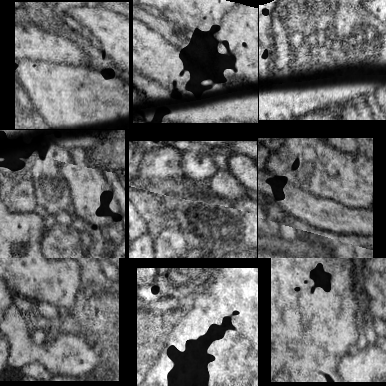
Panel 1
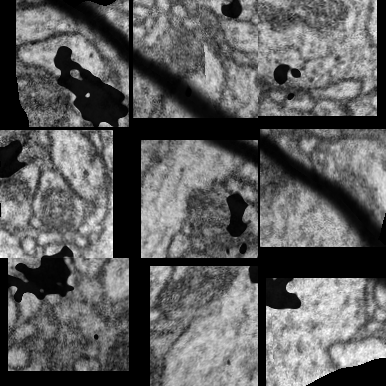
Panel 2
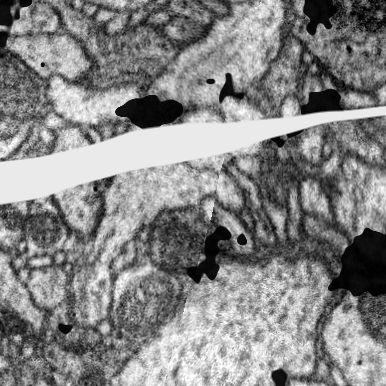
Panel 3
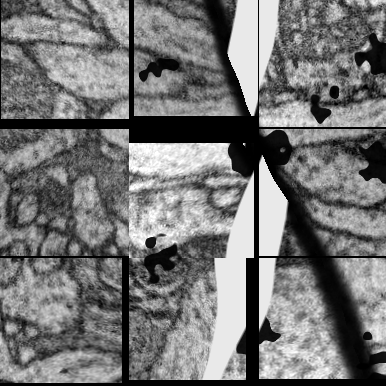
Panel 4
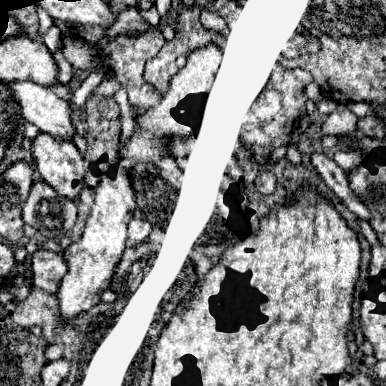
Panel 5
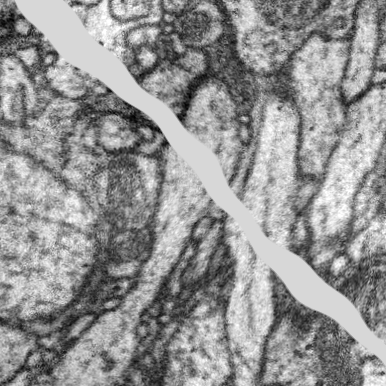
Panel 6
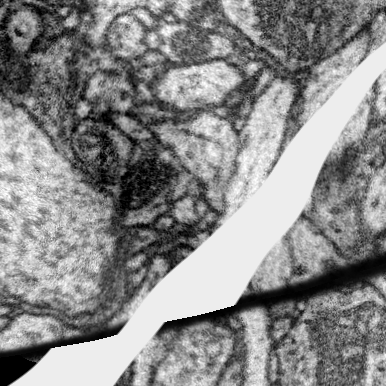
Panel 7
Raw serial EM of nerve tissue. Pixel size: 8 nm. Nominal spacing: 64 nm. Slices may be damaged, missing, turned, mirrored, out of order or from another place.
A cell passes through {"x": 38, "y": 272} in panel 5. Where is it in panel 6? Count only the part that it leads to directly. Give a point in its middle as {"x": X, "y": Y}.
{"x": 149, "y": 36}

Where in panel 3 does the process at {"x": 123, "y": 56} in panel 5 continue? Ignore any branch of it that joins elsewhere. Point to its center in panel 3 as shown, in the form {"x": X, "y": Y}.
{"x": 158, "y": 18}

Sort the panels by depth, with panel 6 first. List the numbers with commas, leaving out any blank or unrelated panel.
6, 4, 1, 7, 3, 2, 5

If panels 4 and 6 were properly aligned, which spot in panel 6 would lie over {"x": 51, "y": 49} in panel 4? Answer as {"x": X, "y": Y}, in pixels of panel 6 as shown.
{"x": 345, "y": 38}

